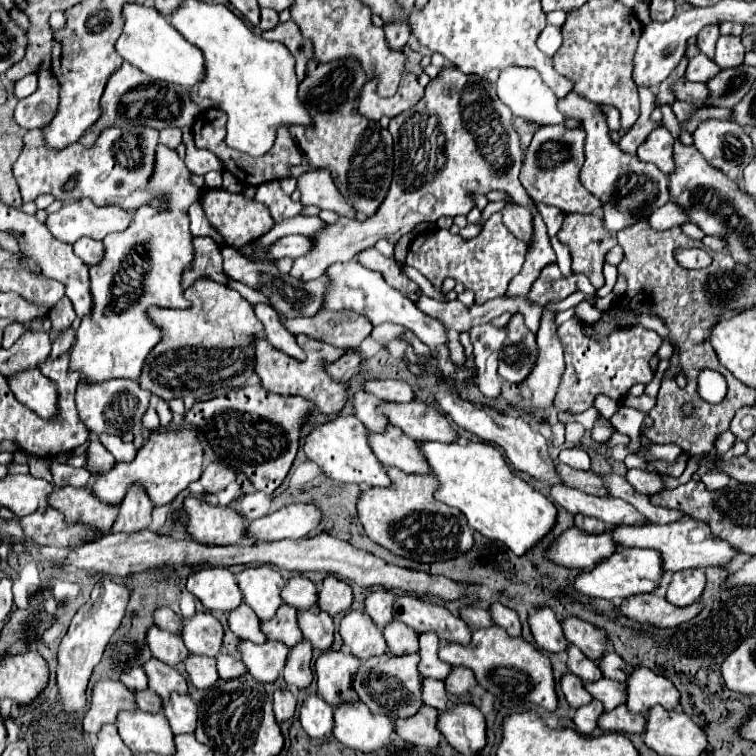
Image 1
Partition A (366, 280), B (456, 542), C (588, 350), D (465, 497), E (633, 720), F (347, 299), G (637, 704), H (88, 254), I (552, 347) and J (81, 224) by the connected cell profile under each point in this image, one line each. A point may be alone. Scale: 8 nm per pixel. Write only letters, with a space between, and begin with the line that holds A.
A F
B
C
D
E
G
H
I
J

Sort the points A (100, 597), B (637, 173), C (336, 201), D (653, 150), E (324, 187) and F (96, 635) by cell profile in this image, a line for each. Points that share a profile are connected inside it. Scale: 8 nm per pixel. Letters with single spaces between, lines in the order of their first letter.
A F
B
C E
D

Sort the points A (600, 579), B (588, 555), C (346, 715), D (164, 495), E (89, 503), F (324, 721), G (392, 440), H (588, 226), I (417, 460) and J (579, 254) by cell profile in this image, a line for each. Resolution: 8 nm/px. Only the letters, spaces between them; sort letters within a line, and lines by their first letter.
A
B
C
D
E
F
G I
H J

